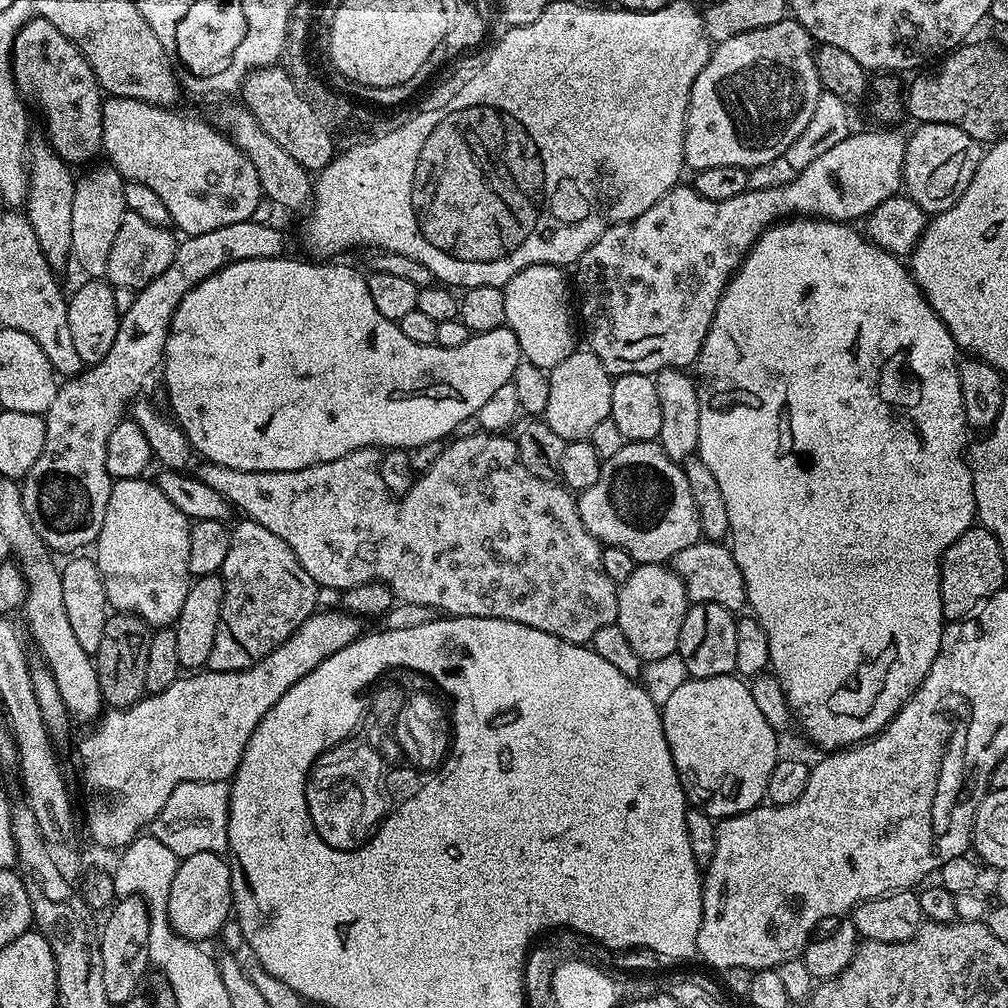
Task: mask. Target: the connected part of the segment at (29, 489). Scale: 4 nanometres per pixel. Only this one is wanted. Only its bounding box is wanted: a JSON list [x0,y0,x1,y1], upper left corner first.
[20,219,284,553]

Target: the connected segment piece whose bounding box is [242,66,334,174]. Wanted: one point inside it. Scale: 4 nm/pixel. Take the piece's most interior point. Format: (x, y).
(277, 105)

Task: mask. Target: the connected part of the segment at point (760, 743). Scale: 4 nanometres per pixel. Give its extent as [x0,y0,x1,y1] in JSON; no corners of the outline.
[660,674,782,818]

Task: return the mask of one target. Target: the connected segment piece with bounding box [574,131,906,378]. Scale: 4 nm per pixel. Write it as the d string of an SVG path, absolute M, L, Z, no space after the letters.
M853 131L838 146L814 158L810 166L795 173L789 184L777 188L756 188L734 198L714 201L702 198L691 186L671 188L646 214L630 222L610 226L586 254L582 254L574 271L574 292L578 297L578 316L584 319L588 335L587 351L593 352L606 366L609 376L646 374L652 376L663 368L687 369L700 359L710 322L718 302L740 264L766 229L795 214L800 218L819 218L841 222L863 221L886 198L897 195L904 183L906 136L900 132Z

